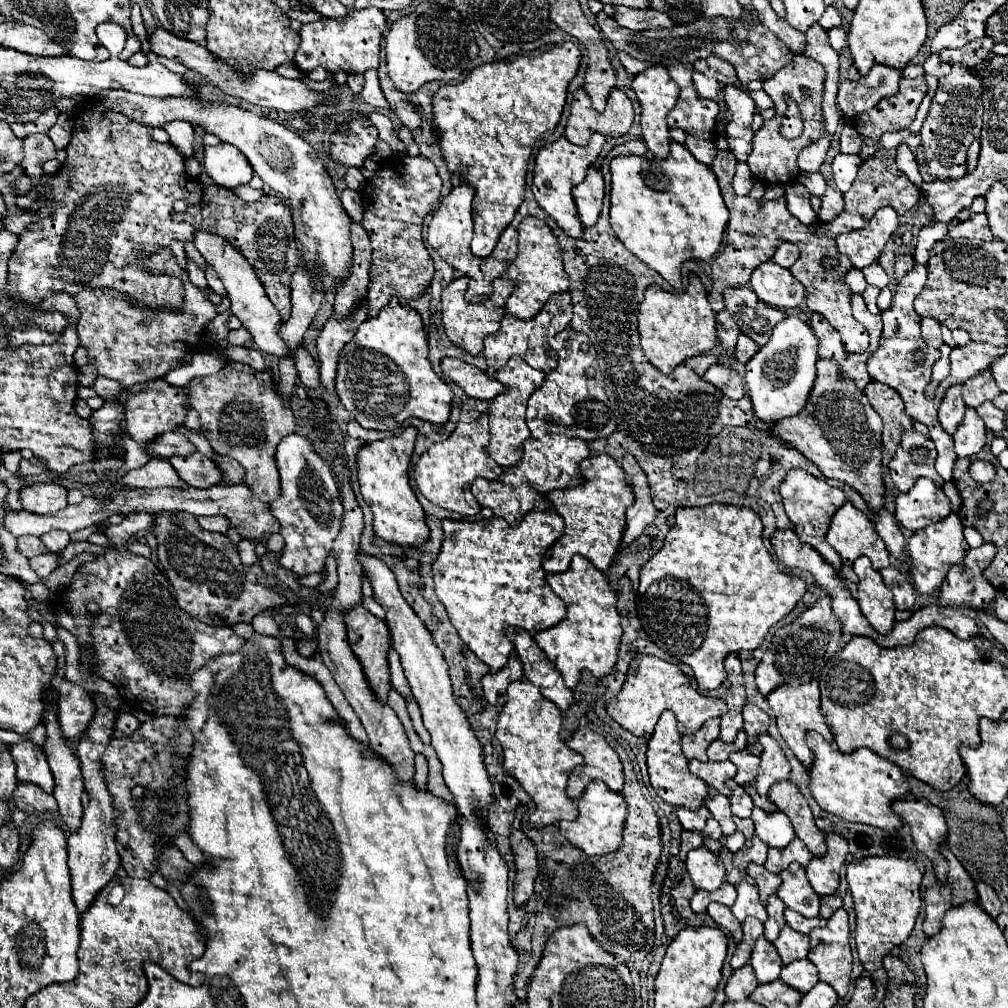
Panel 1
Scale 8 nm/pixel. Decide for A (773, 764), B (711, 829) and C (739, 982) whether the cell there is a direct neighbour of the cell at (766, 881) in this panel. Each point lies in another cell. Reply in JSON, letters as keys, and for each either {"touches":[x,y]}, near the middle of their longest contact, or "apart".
{"A":"apart","B":"apart","C":"apart"}

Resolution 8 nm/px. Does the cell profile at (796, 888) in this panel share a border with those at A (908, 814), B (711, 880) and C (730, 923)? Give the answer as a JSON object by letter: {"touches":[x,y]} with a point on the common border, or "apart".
{"A":"apart","B":"apart","C":"apart"}

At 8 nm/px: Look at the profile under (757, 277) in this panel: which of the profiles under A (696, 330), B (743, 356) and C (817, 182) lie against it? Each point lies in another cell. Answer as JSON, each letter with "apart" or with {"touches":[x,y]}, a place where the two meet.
{"A":"apart","B":"apart","C":"apart"}

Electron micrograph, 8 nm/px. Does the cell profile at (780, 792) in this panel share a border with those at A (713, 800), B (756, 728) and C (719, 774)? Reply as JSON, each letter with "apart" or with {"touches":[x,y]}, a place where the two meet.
{"A":"apart","B":"apart","C":"apart"}

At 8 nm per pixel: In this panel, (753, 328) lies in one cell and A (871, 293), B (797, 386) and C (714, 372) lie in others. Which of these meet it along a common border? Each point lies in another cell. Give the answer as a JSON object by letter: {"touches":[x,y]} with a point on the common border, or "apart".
{"A":"apart","B":{"touches":[772,330]},"C":"apart"}

